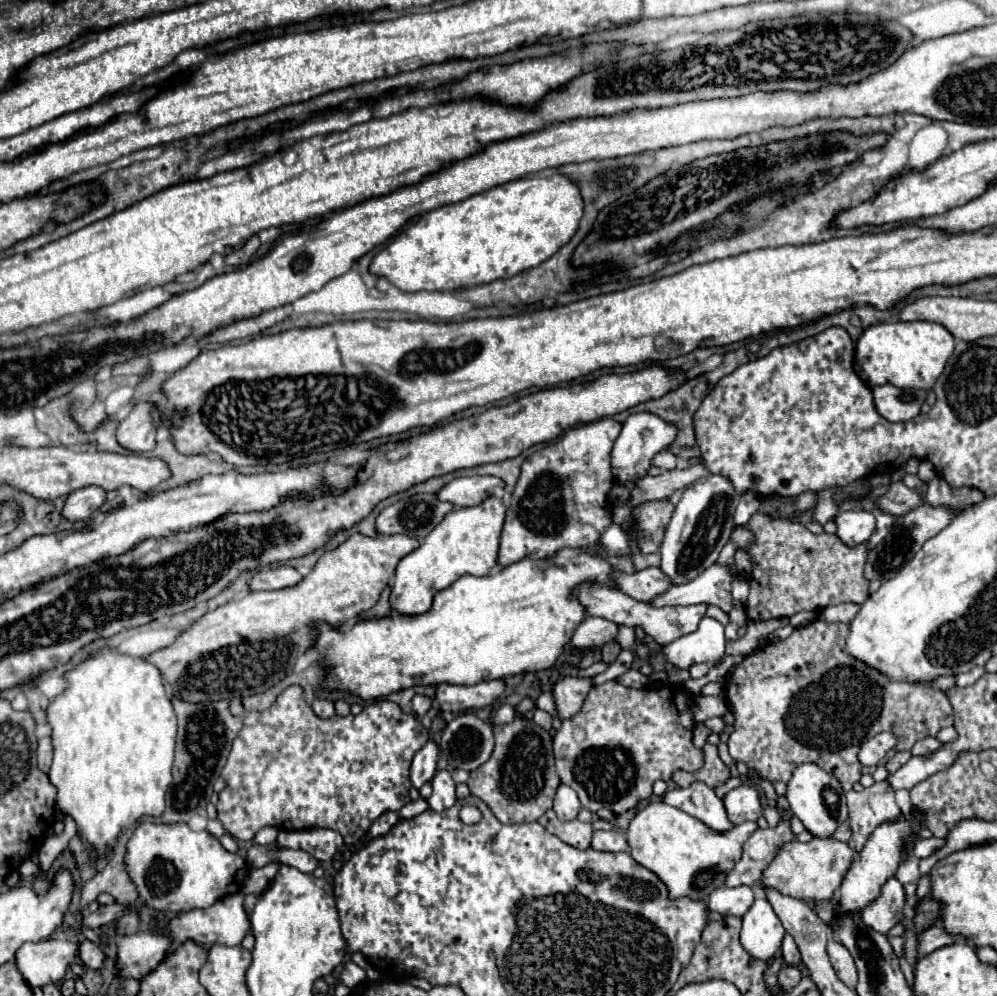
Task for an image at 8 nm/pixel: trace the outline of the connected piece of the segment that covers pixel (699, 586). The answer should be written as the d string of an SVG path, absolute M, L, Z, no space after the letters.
M712 564L700 576L690 580L688 584L674 586L668 594L652 600L652 606L690 606L690 604L714 604L724 612L732 610L732 582L736 576L730 572L730 566Z

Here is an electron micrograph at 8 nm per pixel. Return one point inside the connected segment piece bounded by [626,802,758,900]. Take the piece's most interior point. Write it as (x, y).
(692, 860)

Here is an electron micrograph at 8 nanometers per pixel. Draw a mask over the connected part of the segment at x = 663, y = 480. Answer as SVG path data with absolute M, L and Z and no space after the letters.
M690 460L690 468L686 470L668 470L660 476L644 476L636 480L634 490L630 492L630 504L636 508L644 502L654 502L654 500L664 500L674 494L680 494L686 486L690 486L694 480L700 476L708 476L708 468L700 460Z

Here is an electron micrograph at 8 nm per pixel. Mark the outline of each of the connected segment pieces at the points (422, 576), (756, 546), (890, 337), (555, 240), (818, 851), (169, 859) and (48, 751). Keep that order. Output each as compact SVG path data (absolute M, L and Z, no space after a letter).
M496 496L484 500L474 508L452 510L452 514L448 514L448 518L444 518L444 522L440 522L440 526L436 526L432 534L424 538L420 548L416 548L398 562L394 586L390 592L392 612L406 616L428 612L432 606L432 598L464 574L488 576L498 560L504 516L506 508Z
M754 514L748 522L748 528L756 534L756 542L748 548L748 556L752 560L752 572L750 572L750 598L748 598L748 618L750 620L770 620L770 618L784 618L784 616L794 616L796 612L800 610L822 610L826 606L834 606L834 604L842 604L842 602L866 602L868 598L868 580L864 578L864 562L866 562L866 556L868 556L868 548L866 544L860 544L860 546L844 546L844 542L840 542L838 536L832 536L832 534L812 534L804 524L800 522L792 522L792 520L780 520L780 518L768 518L768 514Z
M882 322L868 326L856 342L854 368L870 386L890 382L898 388L932 388L954 350L954 338L934 322Z
M534 176L520 178L492 190L474 194L462 202L446 204L424 212L416 222L398 232L388 244L386 250L374 256L370 272L388 278L402 292L420 292L420 290L456 290L488 284L494 280L512 278L528 268L534 268L556 254L564 244L572 240L578 232L580 218L584 214L584 200L578 184L564 176Z
M812 838L810 842L792 840L782 846L772 864L764 870L760 884L772 886L782 894L804 900L808 904L812 904L814 900L828 900L838 892L854 858L856 852L850 848L848 842L840 842L834 838Z
M140 822L126 844L126 872L138 892L138 900L162 914L180 914L194 908L210 908L216 900L240 892L250 868L238 854L224 850L218 838L206 830L194 832L188 824Z
M42 738L40 742L38 742L38 750L36 750L36 754L38 754L38 768L42 770L42 772L48 772L50 770L50 764L52 764L52 740L50 738Z

